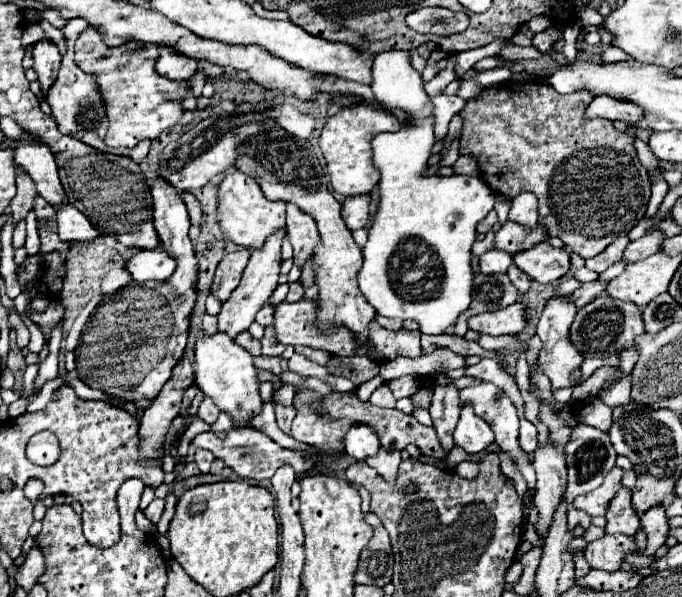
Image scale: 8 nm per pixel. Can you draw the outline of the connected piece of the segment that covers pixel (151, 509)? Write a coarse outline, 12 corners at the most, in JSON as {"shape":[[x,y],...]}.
{"shape":[[164,499],[154,501],[144,509],[152,523],[158,523],[164,511]]}

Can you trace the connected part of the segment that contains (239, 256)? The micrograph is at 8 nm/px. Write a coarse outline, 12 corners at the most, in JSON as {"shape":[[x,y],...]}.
{"shape":[[250,249],[226,253],[210,293],[220,303],[238,287]]}

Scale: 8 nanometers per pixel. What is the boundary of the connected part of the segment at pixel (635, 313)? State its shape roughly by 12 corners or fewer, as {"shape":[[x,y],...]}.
{"shape":[[602,293],[578,309],[570,339],[604,359],[644,333],[640,309]]}

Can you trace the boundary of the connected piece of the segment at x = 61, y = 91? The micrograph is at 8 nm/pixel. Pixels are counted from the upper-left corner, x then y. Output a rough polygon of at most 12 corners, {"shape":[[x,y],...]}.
{"shape":[[88,23],[62,29],[68,51],[48,105],[62,135],[142,163],[150,141],[116,151],[104,143],[106,113],[96,81],[74,63]]}

